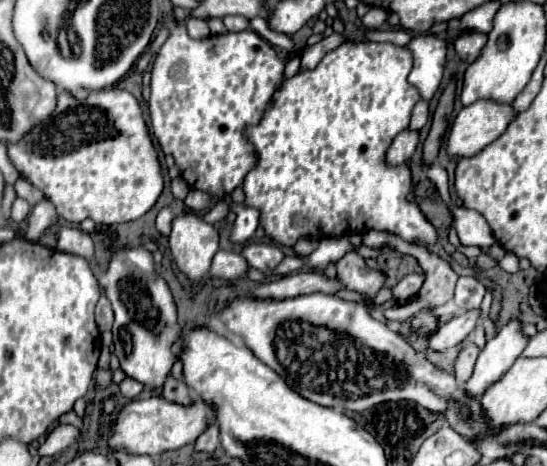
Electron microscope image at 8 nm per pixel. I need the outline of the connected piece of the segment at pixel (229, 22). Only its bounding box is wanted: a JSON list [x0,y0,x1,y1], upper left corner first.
[223,16,249,32]

